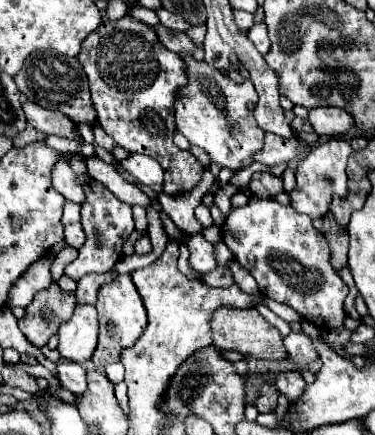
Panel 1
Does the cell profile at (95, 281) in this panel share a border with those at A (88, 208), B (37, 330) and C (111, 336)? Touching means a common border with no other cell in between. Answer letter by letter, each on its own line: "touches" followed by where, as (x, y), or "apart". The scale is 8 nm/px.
A: touches (95, 272)
B: touches (75, 296)
C: touches (101, 286)

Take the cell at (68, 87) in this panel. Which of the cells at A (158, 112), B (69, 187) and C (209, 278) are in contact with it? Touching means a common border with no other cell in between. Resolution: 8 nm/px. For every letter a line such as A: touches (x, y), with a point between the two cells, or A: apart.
A: touches (89, 88)
B: apart
C: apart

